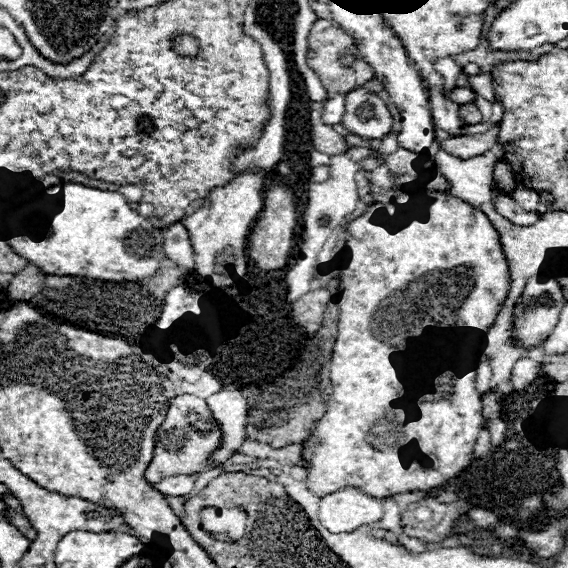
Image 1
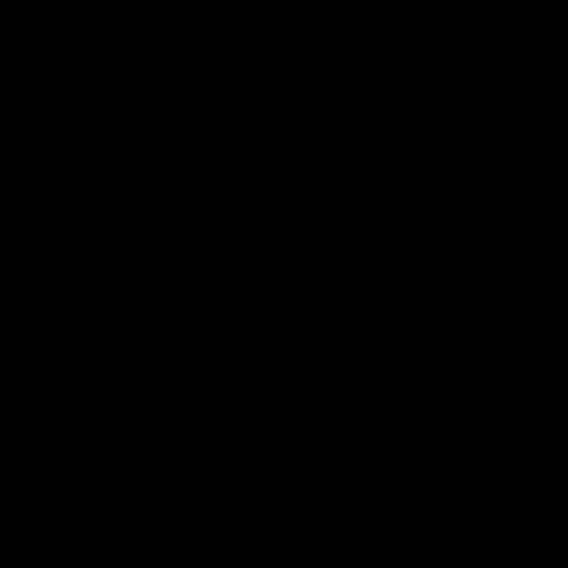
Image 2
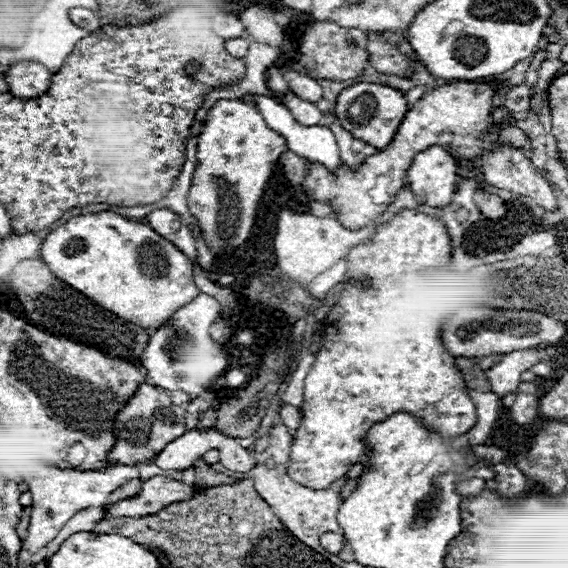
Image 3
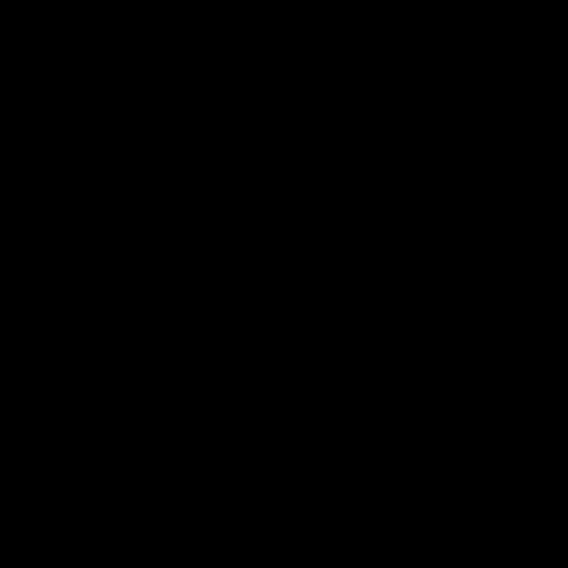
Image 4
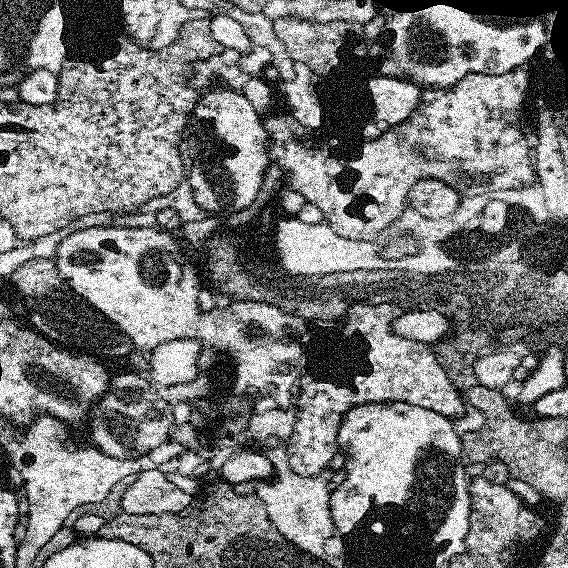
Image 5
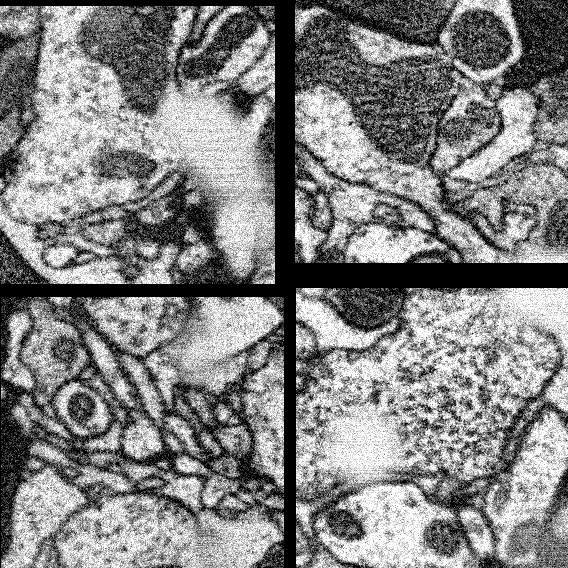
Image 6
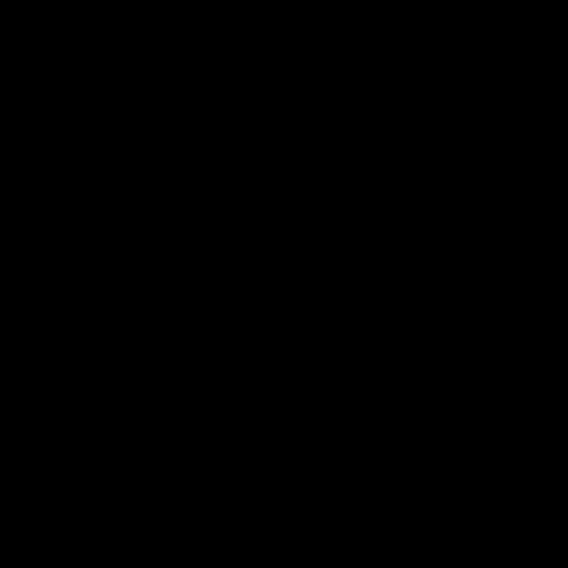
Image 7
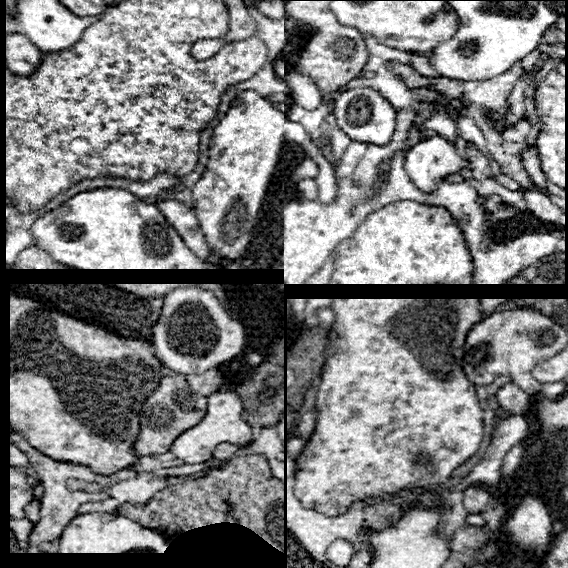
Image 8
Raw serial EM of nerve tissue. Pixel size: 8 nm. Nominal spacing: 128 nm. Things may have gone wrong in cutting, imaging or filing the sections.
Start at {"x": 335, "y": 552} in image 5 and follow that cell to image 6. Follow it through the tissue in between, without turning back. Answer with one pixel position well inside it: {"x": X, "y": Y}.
{"x": 58, "y": 256}

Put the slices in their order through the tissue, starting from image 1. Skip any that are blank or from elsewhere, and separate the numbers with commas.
1, 6, 8, 3, 5

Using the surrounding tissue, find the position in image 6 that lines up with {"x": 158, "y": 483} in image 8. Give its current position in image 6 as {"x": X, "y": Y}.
{"x": 444, "y": 194}

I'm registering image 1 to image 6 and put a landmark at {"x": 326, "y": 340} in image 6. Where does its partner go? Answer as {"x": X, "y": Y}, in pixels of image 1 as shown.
{"x": 30, "y": 53}

